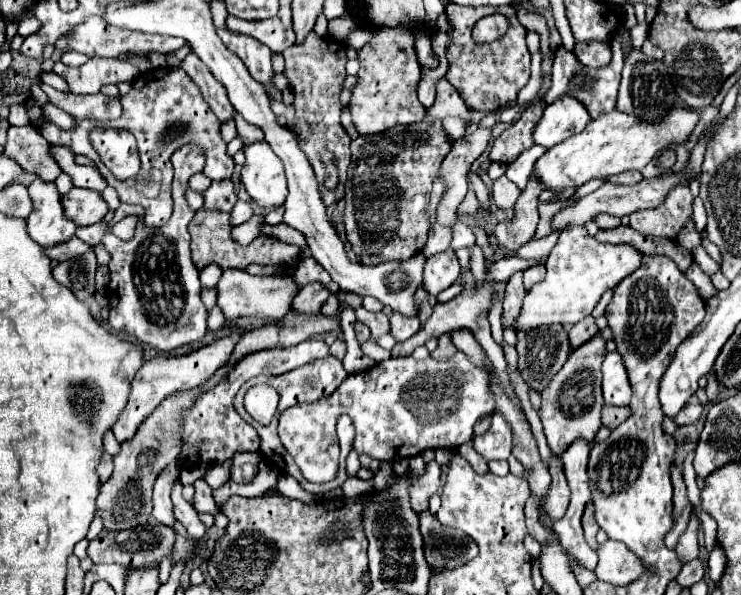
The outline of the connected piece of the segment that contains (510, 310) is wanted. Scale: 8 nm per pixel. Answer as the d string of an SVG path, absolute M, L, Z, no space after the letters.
M515 273L509 279L505 299L503 299L503 327L509 327L509 329L517 331L515 319L519 317L523 297L525 297L525 287L523 287L523 281L521 281L521 273Z

